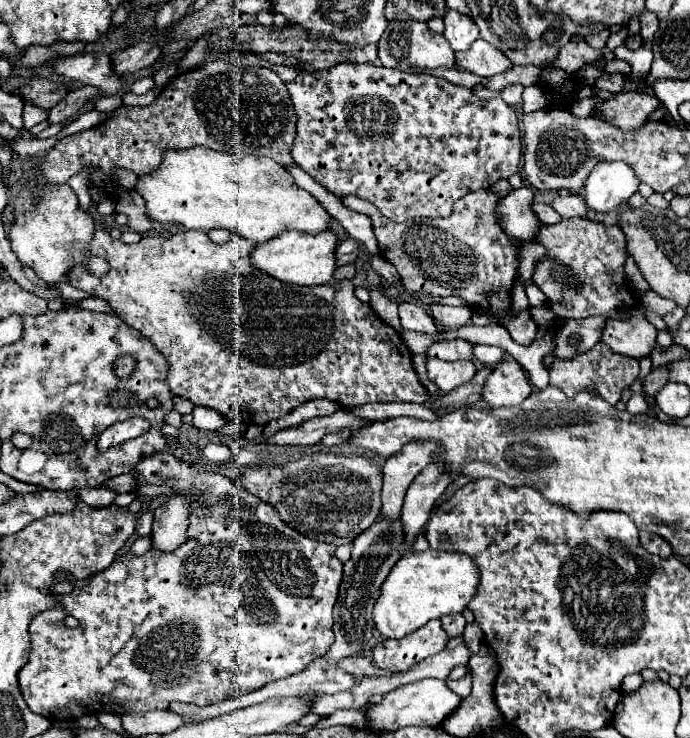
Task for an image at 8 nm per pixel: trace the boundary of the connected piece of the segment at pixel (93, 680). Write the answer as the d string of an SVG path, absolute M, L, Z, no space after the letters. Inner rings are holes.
M157 452L151 456L145 456L137 462L137 466L131 470L137 484L133 492L141 500L155 500L159 496L189 496L191 500L191 514L189 514L189 530L187 530L187 542L177 550L169 553L157 552L150 549L143 556L133 556L127 552L119 560L101 572L95 574L85 588L75 588L69 596L59 596L61 608L53 608L47 612L41 612L35 616L29 624L31 634L31 656L25 668L19 672L19 686L25 696L27 706L35 712L45 716L47 720L71 720L81 718L85 714L97 714L97 712L113 712L113 714L133 714L133 712L147 712L147 710L165 710L171 702L189 702L197 706L209 706L215 702L221 702L225 698L241 696L253 690L259 690L267 682L287 678L291 674L303 672L313 660L325 656L333 644L333 606L339 596L339 584L343 578L343 564L335 556L335 544L317 542L313 538L303 536L301 532L285 526L285 522L277 516L277 510L271 504L263 504L263 500L257 500L251 492L245 492L239 488L231 478L199 470L189 462L183 462L167 452ZM71 614L79 620L79 626L67 628L63 624L65 616Z

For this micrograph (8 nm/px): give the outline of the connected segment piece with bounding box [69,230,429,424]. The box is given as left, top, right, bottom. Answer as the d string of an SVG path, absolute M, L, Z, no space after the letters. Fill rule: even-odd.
M97 230L89 250L109 260L111 272L95 278L87 270L75 268L69 278L75 288L105 298L127 324L157 346L167 358L167 384L175 396L187 398L195 406L213 408L231 422L267 424L315 398L327 398L347 408L367 402L423 404L429 398L399 332L381 322L375 310L353 294L349 280L313 288L283 284L251 268L249 252L253 248L253 242L235 232L227 244L219 246L199 230L179 232L169 238L147 236L137 244L123 244L113 240L109 232Z

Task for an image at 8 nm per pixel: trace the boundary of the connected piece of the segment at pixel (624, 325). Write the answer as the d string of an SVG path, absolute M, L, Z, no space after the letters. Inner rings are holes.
M633 314L627 320L613 320L613 332L609 318L603 328L601 342L605 342L611 350L623 356L641 358L641 356L649 356L655 338L657 338L657 328L649 324L641 314Z

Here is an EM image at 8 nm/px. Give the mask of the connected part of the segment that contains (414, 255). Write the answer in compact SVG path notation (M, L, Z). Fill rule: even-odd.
M489 190L471 192L465 198L457 200L457 206L453 208L453 214L449 218L407 220L405 224L393 224L391 220L385 220L385 216L381 216L381 212L373 208L373 204L361 200L359 196L343 196L341 200L349 210L363 212L371 218L379 252L397 268L399 282L407 292L421 292L435 298L457 296L475 312L499 316L517 344L527 346L533 342L537 324L531 320L529 310L521 310L519 314L509 318L509 314L513 312L511 288L517 280L521 244L519 240L507 236L499 226L499 194Z

